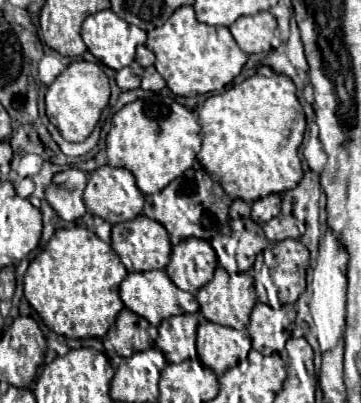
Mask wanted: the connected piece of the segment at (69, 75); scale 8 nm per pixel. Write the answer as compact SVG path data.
M87 60L71 62L47 88L47 118L57 126L67 142L83 142L99 122L103 108L109 104L109 80L99 64Z

